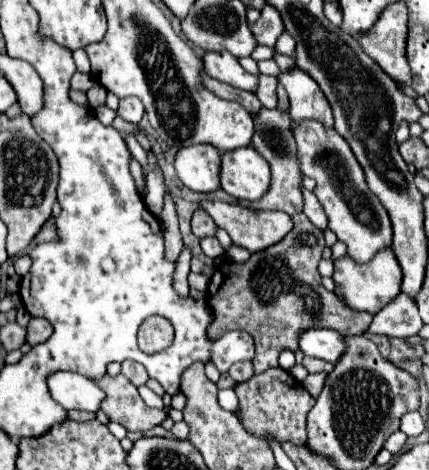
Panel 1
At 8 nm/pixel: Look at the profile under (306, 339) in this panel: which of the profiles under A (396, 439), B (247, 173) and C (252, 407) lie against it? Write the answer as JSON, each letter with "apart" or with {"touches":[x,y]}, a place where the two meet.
{"A":"apart","B":"apart","C":"apart"}

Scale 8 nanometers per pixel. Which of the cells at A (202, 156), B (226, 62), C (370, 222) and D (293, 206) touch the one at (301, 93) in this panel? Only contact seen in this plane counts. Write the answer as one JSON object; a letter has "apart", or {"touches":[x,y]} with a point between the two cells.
{"A":"apart","B":"apart","C":{"touches":[316,121]},"D":{"touches":[290,117]}}

